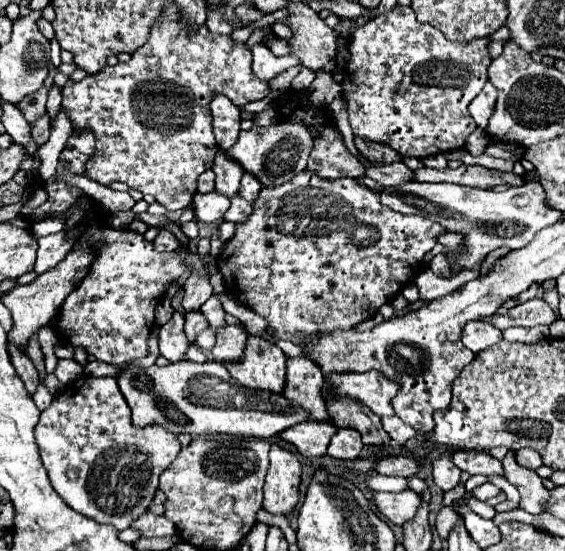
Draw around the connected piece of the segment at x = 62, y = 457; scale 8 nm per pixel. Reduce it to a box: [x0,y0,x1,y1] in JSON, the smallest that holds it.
[35,375,181,531]

